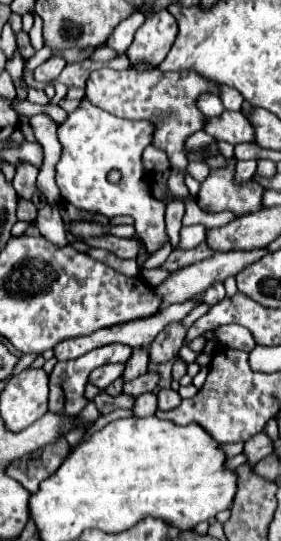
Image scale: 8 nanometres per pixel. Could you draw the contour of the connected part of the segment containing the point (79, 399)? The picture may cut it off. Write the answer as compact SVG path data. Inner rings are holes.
M112 343L112 345L104 345L104 347L96 349L96 351L90 351L84 357L56 363L56 367L54 367L52 375L50 375L50 411L52 413L78 415L84 409L84 405L88 403L84 399L84 387L86 387L86 381L88 381L88 373L92 369L96 369L96 367L106 365L106 363L126 363L130 355L132 355L132 347L120 345L120 343Z

